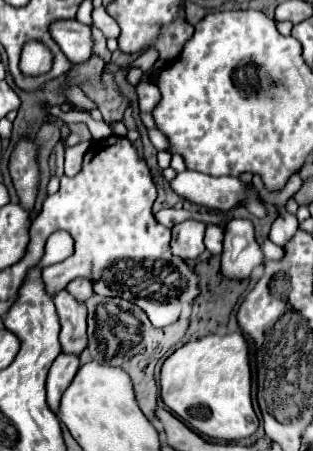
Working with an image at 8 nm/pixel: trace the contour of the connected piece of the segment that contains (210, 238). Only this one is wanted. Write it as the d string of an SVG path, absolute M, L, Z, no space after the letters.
M208 225L205 232L205 248L215 254L221 256L223 252L224 230L218 225Z

